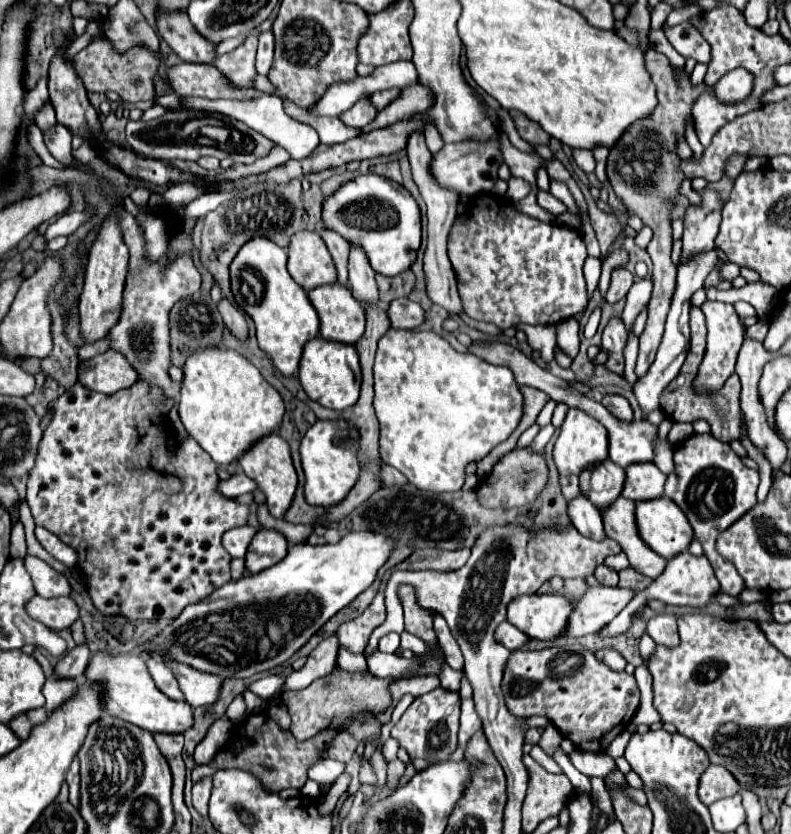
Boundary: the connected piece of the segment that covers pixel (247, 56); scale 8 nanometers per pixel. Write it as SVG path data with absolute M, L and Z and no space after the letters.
M248 38L240 48L218 56L214 66L224 76L228 76L232 84L240 88L252 88L252 78L256 76L256 70L254 70L256 48L258 48L258 38Z

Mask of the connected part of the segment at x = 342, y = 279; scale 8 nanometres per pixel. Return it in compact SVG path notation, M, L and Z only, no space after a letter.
M326 228L320 230L320 236L326 242L326 246L330 250L330 256L334 260L334 266L336 266L336 272L338 272L338 282L346 284L348 282L348 254L350 254L350 244L344 238L340 238L340 234L336 234L332 230L326 230Z

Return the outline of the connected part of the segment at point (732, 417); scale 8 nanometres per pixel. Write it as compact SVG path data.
M692 308L692 312L690 312L690 330L692 330L690 352L688 352L686 362L684 362L680 374L676 376L676 380L672 380L668 384L668 388L664 390L664 394L660 396L660 408L674 422L694 422L694 420L700 420L700 418L706 420L710 424L710 434L716 436L716 440L720 440L724 444L730 444L732 440L742 440L740 380L738 380L736 374L732 374L732 384L724 384L720 390L714 390L712 400L710 400L710 396L694 392L692 382L698 374L698 366L700 366L704 352L706 352L706 320L704 320L704 314L698 308Z

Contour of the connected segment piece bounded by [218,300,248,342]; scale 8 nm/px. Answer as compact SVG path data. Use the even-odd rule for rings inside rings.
M222 300L218 304L218 310L224 318L226 328L232 332L232 336L236 336L240 342L248 340L248 326L246 326L246 320L244 320L244 314L236 306L232 306L228 300Z

